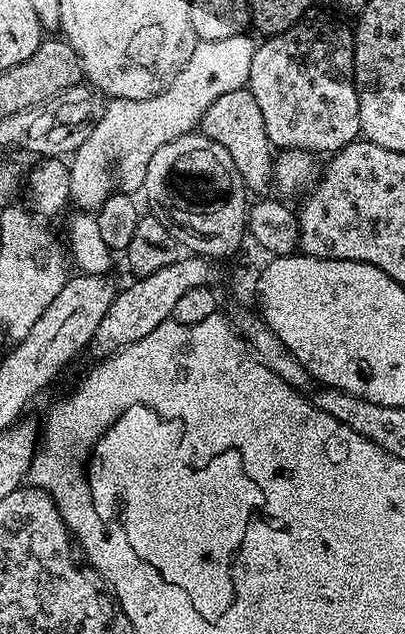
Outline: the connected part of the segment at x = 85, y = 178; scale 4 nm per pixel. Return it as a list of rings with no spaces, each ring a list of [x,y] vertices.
[[[247,33],[238,36],[229,36],[226,40],[210,40],[209,42],[197,41],[194,53],[190,55],[190,60],[186,60],[186,68],[174,76],[174,84],[166,88],[158,96],[150,100],[122,100],[113,98],[105,105],[102,116],[98,124],[90,132],[88,140],[81,144],[75,154],[71,155],[69,170],[71,201],[80,205],[77,206],[84,212],[95,212],[112,194],[135,195],[143,191],[146,172],[144,162],[162,144],[170,144],[170,140],[178,140],[178,136],[191,134],[199,127],[202,116],[218,96],[226,96],[226,92],[243,90],[247,87],[248,77],[250,76],[250,64],[254,61],[254,52],[258,45],[257,39],[248,38]]]

